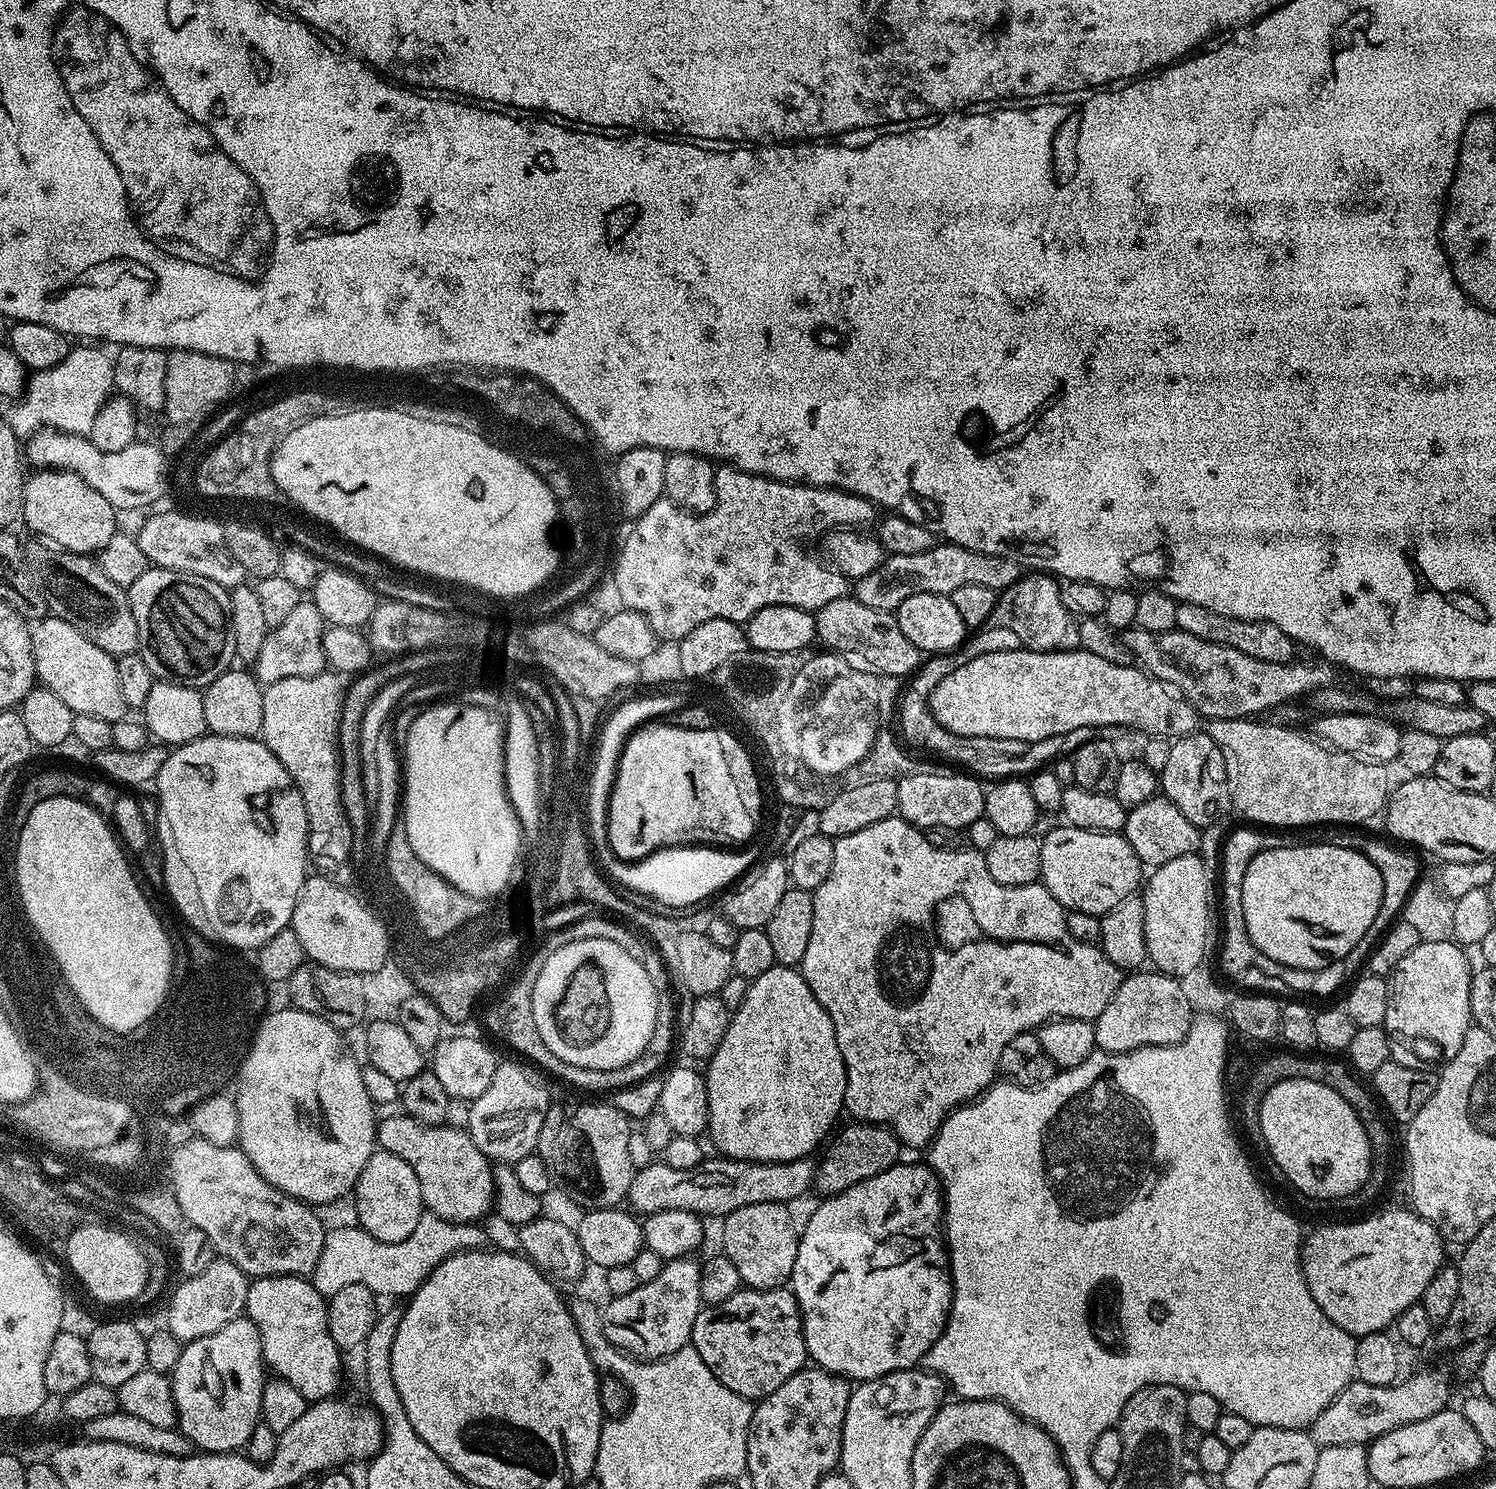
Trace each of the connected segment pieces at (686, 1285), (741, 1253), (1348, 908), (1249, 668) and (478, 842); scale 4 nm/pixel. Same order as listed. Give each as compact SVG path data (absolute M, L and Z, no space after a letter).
M695 1259L667 1261L658 1274L648 1284L640 1284L630 1294L611 1297L602 1308L604 1318L604 1330L606 1338L621 1352L627 1352L629 1356L642 1360L660 1360L664 1356L672 1356L678 1350L689 1347L692 1331L694 1330L694 1318L698 1318L702 1301L700 1299L700 1270L701 1265L695 1264Z
M758 1202L754 1206L742 1206L742 1210L734 1210L723 1217L722 1252L734 1262L743 1287L770 1290L783 1288L791 1281L800 1245L800 1232L798 1224L792 1221L792 1210L787 1204Z
M1296 844L1293 848L1281 846L1271 848L1265 852L1259 852L1246 866L1246 878L1242 878L1242 914L1246 918L1246 930L1250 934L1250 942L1266 954L1266 958L1274 958L1282 966L1290 966L1302 970L1306 974L1321 971L1336 965L1339 960L1348 960L1351 952L1359 944L1365 943L1364 935L1366 930L1370 930L1370 922L1374 922L1374 914L1378 914L1378 906L1382 906L1382 874L1370 858L1364 856L1363 851L1352 848L1343 848L1340 844Z
M1135 626L1119 633L1120 640L1137 656L1149 676L1154 676L1169 689L1187 700L1201 717L1208 720L1242 720L1256 718L1262 710L1279 704L1299 701L1329 683L1333 669L1327 663L1262 662L1250 658L1234 646L1206 642L1179 630L1151 632Z
M444 702L433 703L433 708L425 707L423 712L418 714L413 725L410 726L408 736L402 743L404 749L404 774L402 770L402 816L404 812L404 825L402 831L408 836L410 846L414 854L432 872L444 872L448 880L453 880L460 888L464 888L466 894L485 893L496 889L496 880L504 880L504 864L510 864L510 848L512 848L512 826L519 824L519 818L512 806L504 806L508 798L508 790L504 777L504 751L505 744L498 740L499 731L491 726L490 718L482 718L482 713L475 710L449 710Z

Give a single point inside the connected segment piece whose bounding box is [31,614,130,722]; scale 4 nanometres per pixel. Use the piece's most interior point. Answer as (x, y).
(85, 677)

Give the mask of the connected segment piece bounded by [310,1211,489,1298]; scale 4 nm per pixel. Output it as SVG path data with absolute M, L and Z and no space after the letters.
M425 1211L414 1226L410 1238L402 1242L378 1242L362 1227L334 1229L325 1231L322 1254L318 1254L316 1269L312 1271L312 1285L325 1298L331 1298L342 1290L342 1286L361 1284L366 1286L377 1297L404 1296L410 1298L420 1289L420 1284L446 1258L459 1252L479 1252L489 1247L479 1223L451 1224L446 1218L438 1218L430 1211Z

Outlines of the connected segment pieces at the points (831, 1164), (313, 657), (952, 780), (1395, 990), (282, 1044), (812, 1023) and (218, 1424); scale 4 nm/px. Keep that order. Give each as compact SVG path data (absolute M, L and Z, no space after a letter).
M852 1122L849 1125L849 1128L842 1129L843 1127L841 1127L839 1129L841 1132L840 1137L836 1140L836 1145L825 1154L824 1161L819 1161L814 1188L815 1191L821 1192L819 1194L821 1197L837 1196L840 1192L844 1192L850 1186L862 1182L866 1178L874 1178L878 1174L890 1170L901 1159L902 1145L900 1139L889 1128L885 1128L882 1124L865 1124L863 1122Z
M301 598L298 606L276 628L269 628L266 634L266 642L262 642L262 650L258 658L251 661L250 668L257 682L261 686L267 686L274 682L282 682L282 678L310 678L319 676L325 671L324 651L322 650L322 638L326 621L318 610L318 606L311 599Z
M944 770L948 772L912 772L909 776L899 777L897 813L901 820L921 830L928 828L960 828L967 830L977 818L984 815L985 785L977 777L965 774L960 770Z
M1421 940L1387 977L1388 1001L1384 1033L1388 1035L1391 1059L1402 1066L1440 1066L1452 1060L1473 1023L1470 1010L1472 970L1461 945L1446 941Z
M285 1006L281 1012L271 1013L269 1011L255 1029L251 1047L238 1069L238 1079L235 1081L237 1084L234 1099L238 1110L238 1130L240 1131L238 1147L240 1151L246 1154L246 1158L256 1167L258 1174L262 1174L262 1178L266 1178L266 1182L270 1182L270 1186L298 1198L303 1204L313 1206L345 1199L355 1189L356 1178L362 1170L362 1166L366 1166L366 1162L378 1148L376 1142L378 1116L372 1113L374 1111L372 1099L370 1094L366 1094L366 1086L362 1086L361 1065L356 1064L355 1058L348 1053L348 1048L340 1036L343 1036L341 1029L330 1026L330 1022L326 1022L314 1014L306 1014L297 1008Z
M792 966L771 968L749 983L746 1002L731 1013L726 1038L722 1038L722 1046L707 1060L706 1068L707 1135L712 1136L719 1155L729 1160L773 1164L811 1157L811 1152L827 1138L828 1131L837 1127L840 1112L842 1116L845 1111L848 1079L838 1050L838 1038L834 1038L834 1022L818 998L814 998L803 976Z
M241 1314L238 1319L226 1322L222 1330L214 1330L214 1334L206 1334L206 1338L187 1341L183 1345L177 1365L171 1370L170 1379L179 1431L183 1432L193 1446L208 1454L235 1453L243 1449L250 1434L254 1434L257 1424L261 1423L260 1407L266 1365L262 1356L262 1338L258 1334L258 1326L254 1326L254 1322L248 1319L247 1315Z

